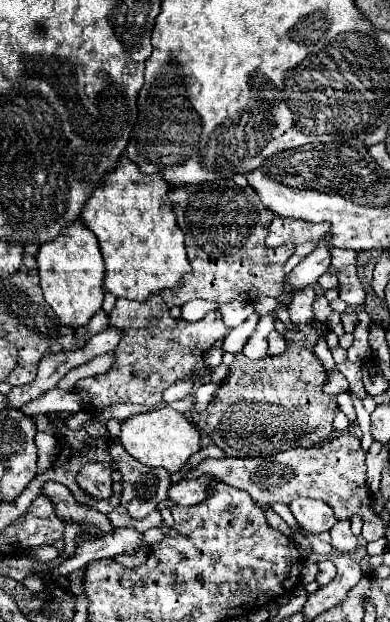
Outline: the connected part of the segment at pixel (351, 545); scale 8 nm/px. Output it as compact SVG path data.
M339 520L331 530L331 544L337 552L341 554L353 554L355 548L357 548L357 538L353 536L351 532L351 526L349 526L349 520Z

